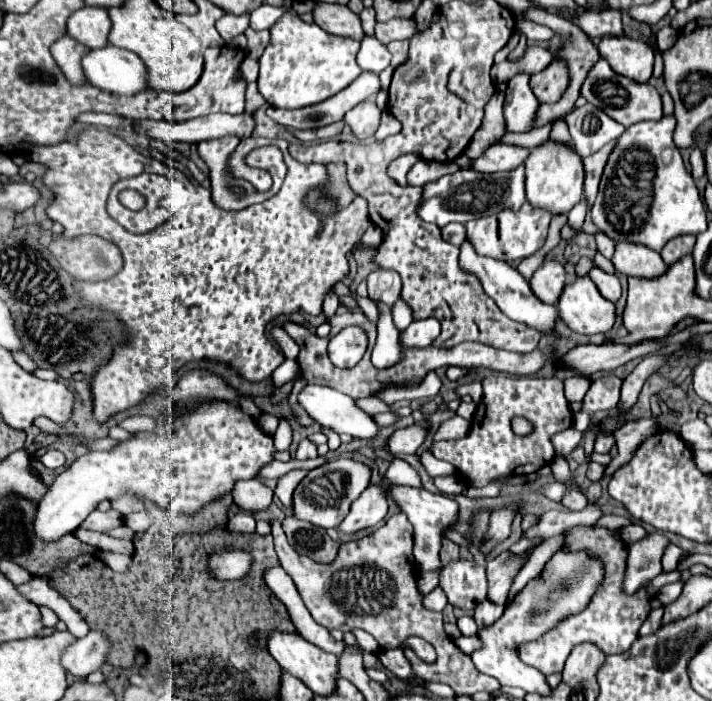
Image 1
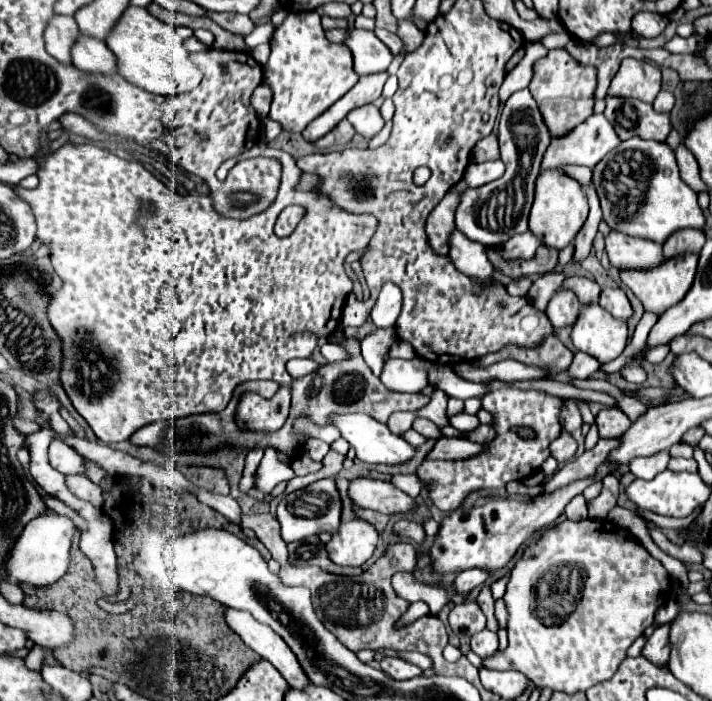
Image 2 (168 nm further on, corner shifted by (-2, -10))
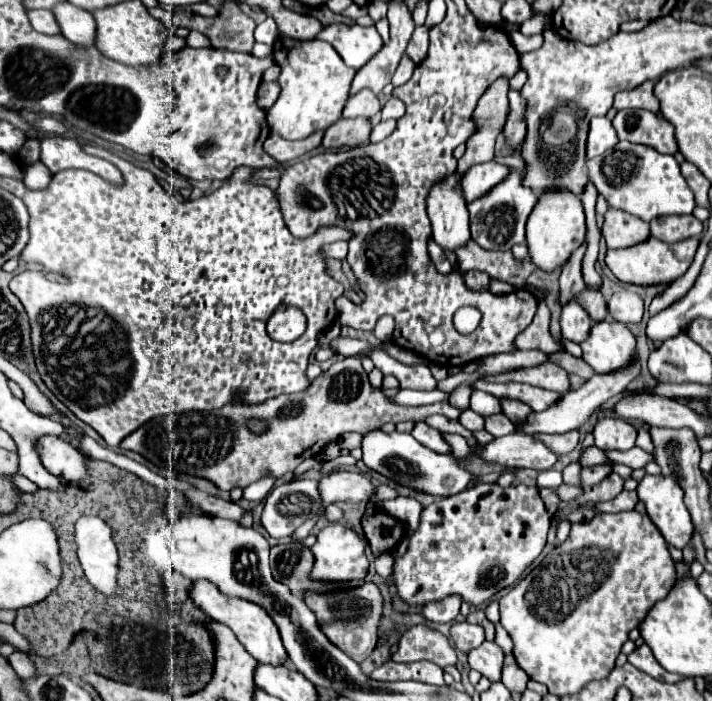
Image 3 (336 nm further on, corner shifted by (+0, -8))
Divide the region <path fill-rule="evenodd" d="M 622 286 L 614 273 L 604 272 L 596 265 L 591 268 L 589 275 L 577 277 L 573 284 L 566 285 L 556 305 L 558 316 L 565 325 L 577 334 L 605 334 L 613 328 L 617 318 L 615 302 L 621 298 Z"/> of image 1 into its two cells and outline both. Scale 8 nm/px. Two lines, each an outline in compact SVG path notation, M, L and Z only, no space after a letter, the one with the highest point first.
M594 265L588 278L595 283L603 299L615 303L621 298L622 286L616 274L604 272L602 267Z
M588 276L577 277L573 284L566 285L556 309L565 325L577 334L605 334L617 318L615 303L603 299Z

